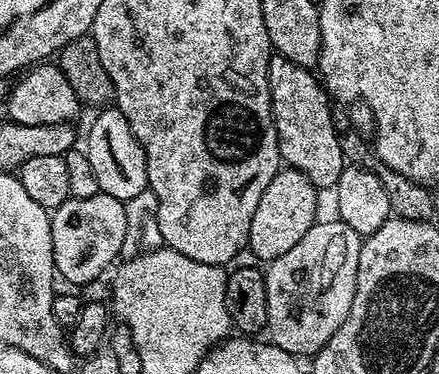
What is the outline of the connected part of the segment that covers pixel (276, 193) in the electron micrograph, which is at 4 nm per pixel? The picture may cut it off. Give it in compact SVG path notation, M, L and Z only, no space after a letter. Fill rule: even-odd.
M290 167L280 168L277 175L265 187L261 195L261 203L257 203L257 211L253 211L253 223L249 223L249 239L247 249L259 263L270 263L277 260L285 251L297 247L301 239L305 239L305 231L315 225L317 215L317 189L301 171Z

